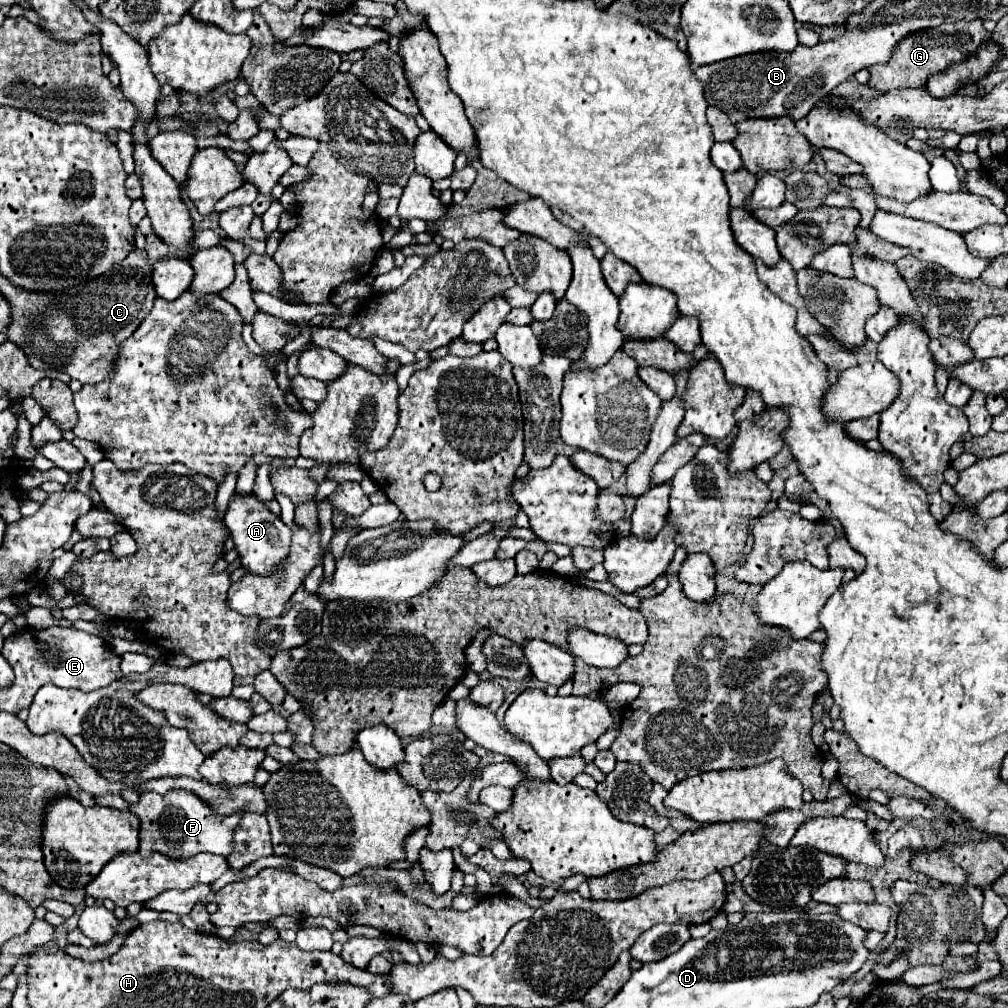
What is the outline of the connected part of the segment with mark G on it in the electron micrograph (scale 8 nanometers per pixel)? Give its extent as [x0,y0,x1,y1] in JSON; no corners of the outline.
[868,20,990,92]

